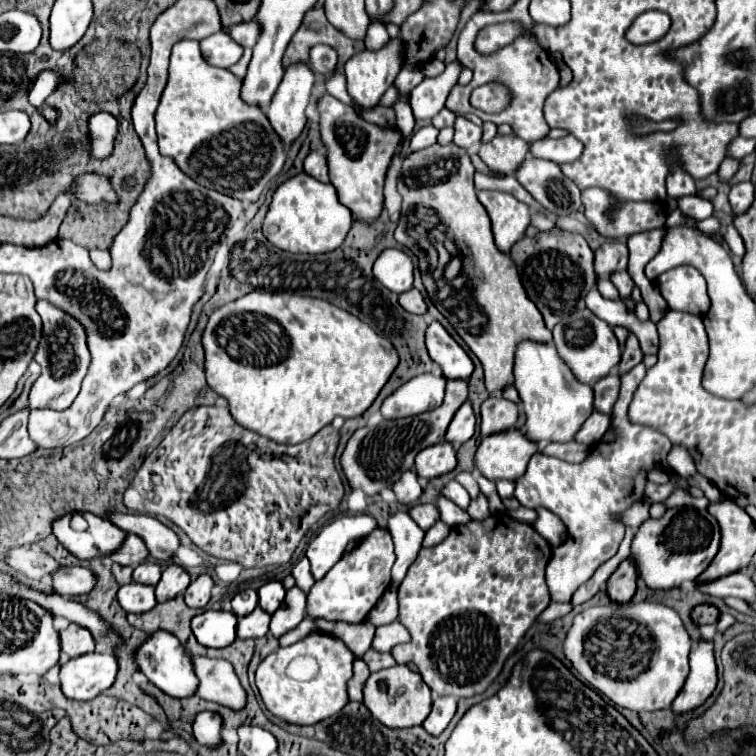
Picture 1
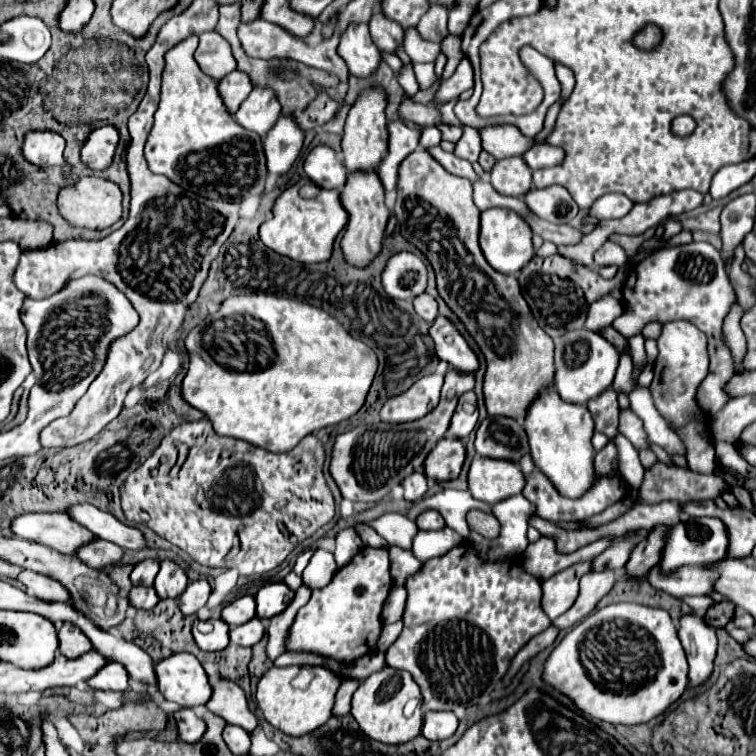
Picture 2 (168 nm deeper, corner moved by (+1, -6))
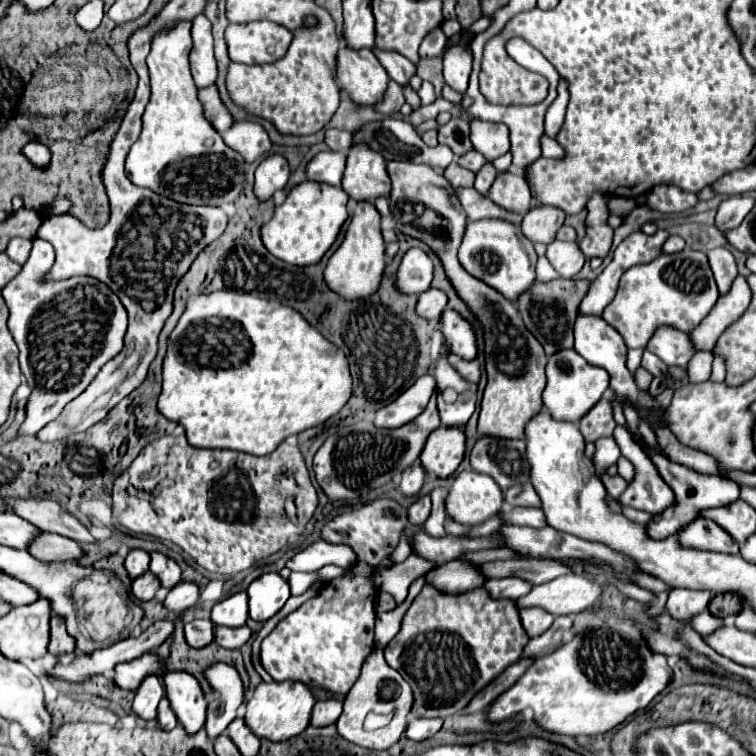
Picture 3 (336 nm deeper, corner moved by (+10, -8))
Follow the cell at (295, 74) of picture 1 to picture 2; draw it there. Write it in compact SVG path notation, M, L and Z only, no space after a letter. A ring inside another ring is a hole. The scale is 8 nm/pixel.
M281 116L275 128L263 140L267 172L273 176L287 174L301 152L303 138L305 136L295 120L291 120L291 116Z

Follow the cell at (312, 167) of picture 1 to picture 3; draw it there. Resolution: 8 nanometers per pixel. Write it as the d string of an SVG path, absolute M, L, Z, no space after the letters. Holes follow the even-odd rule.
M318 152L306 164L306 176L314 182L324 182L330 186L340 186L342 172L346 164L346 154L342 152Z

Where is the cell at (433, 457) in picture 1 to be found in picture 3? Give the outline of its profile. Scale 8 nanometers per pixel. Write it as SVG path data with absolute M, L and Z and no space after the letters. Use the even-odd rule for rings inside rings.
M440 426L438 430L434 430L434 434L430 434L420 454L420 462L428 474L448 478L462 462L464 450L466 450L464 428Z

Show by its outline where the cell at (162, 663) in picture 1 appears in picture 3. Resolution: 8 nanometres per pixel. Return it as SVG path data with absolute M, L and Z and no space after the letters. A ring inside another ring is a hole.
M164 670L164 694L186 732L198 732L206 720L206 700L198 680L184 670Z

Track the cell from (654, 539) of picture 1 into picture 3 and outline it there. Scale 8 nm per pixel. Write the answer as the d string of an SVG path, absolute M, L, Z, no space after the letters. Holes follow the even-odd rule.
M696 518L688 526L684 526L678 532L678 542L684 548L692 550L708 550L708 552L726 552L726 554L738 554L740 546L730 538L728 532L724 532L718 524L706 518Z

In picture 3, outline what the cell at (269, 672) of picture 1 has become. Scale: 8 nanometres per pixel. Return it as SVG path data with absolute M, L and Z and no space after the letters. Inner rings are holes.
M292 680L262 682L256 686L254 696L248 700L244 720L256 736L272 740L272 742L280 742L280 740L302 734L310 726L312 708L316 702L318 700L314 698L314 694L302 682L292 682Z

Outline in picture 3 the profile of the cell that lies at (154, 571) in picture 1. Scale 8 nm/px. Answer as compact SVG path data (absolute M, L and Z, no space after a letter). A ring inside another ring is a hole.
M130 550L126 560L124 560L124 568L128 570L130 580L142 576L144 572L148 572L148 562L150 562L150 554L144 550Z

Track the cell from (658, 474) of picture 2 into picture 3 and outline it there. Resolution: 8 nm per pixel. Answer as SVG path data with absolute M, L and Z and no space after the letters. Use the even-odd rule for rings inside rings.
M620 456L620 460L618 460L618 474L620 474L626 482L632 482L634 476L636 476L636 468L634 468L634 464L632 464L630 460L626 460L624 456Z

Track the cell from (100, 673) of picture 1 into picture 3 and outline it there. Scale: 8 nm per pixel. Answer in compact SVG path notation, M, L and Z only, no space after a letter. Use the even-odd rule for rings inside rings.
M144 654L144 656L130 660L130 662L118 664L114 668L112 682L122 690L136 690L138 682L142 682L142 678L146 674L158 674L158 676L162 674L162 668L158 666L158 656Z

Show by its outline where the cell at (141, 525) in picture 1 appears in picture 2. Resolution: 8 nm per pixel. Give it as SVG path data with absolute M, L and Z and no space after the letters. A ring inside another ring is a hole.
M73 504L65 510L71 520L83 524L83 528L91 530L95 538L109 540L125 550L141 550L145 548L145 538L137 528L131 528L119 522L111 512L101 510L91 504Z

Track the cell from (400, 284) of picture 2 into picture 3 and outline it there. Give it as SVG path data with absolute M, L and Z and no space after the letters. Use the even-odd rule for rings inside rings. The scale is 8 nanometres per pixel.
M412 248L402 256L402 262L396 272L396 290L400 294L420 294L430 288L432 282L432 260L420 250Z

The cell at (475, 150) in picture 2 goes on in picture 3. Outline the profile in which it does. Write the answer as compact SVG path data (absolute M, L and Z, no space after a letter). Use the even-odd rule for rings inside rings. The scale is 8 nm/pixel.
M468 150L466 154L458 156L454 162L460 164L460 166L464 166L464 168L468 168L468 170L472 170L472 172L476 172L486 162L486 158L480 152L476 152L476 150Z

